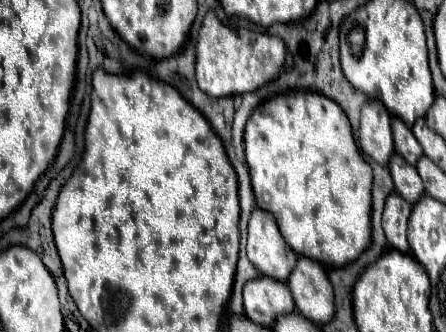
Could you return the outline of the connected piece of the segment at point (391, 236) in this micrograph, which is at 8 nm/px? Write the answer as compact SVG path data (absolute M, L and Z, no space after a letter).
M391 194L385 202L385 212L383 212L383 230L387 236L387 242L403 252L411 254L409 242L407 242L407 220L411 214L411 204L403 200L399 194Z

